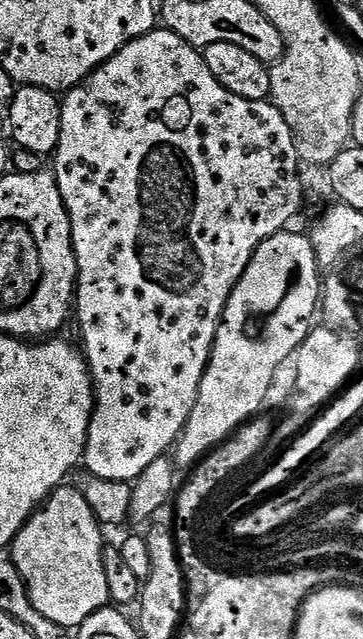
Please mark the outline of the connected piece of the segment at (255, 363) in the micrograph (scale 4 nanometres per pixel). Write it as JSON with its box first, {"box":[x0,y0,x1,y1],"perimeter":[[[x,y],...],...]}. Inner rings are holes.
{"box":[172,230,324,469],"perimeter":[[[283,230],[272,234],[272,238],[260,245],[252,262],[248,262],[248,270],[244,270],[240,282],[236,282],[224,306],[224,314],[216,330],[208,366],[204,370],[204,378],[200,378],[196,406],[192,414],[188,414],[188,422],[172,449],[172,464],[175,469],[193,469],[213,448],[223,444],[237,428],[253,420],[265,409],[262,407],[270,396],[270,387],[274,384],[274,375],[277,374],[278,367],[295,355],[315,323],[314,311],[317,313],[320,308],[324,280],[320,275],[309,235],[301,236],[298,232],[290,231]]]}

